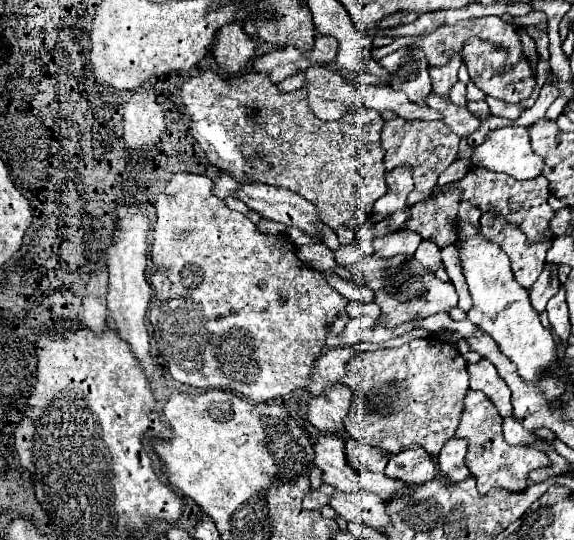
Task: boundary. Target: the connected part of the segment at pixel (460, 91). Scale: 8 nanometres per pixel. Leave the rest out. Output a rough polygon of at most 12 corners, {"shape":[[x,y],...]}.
{"shape":[[456,82],[450,100],[466,107],[466,84]]}

